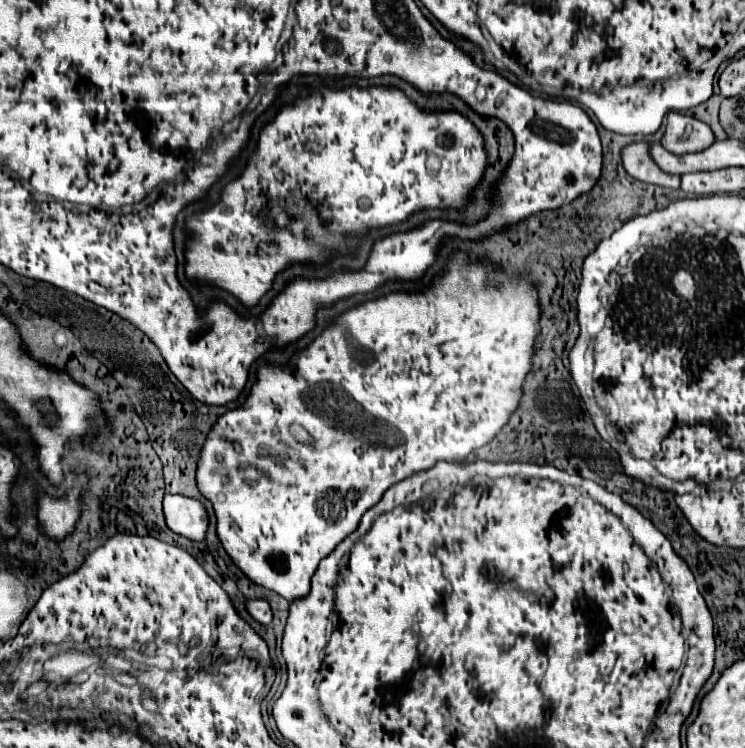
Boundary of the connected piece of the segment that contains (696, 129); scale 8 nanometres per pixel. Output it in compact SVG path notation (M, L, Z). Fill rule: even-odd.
M671 112L667 116L665 134L661 138L661 144L675 154L687 154L687 152L699 152L711 146L715 140L711 128L703 122L699 122L693 116Z

